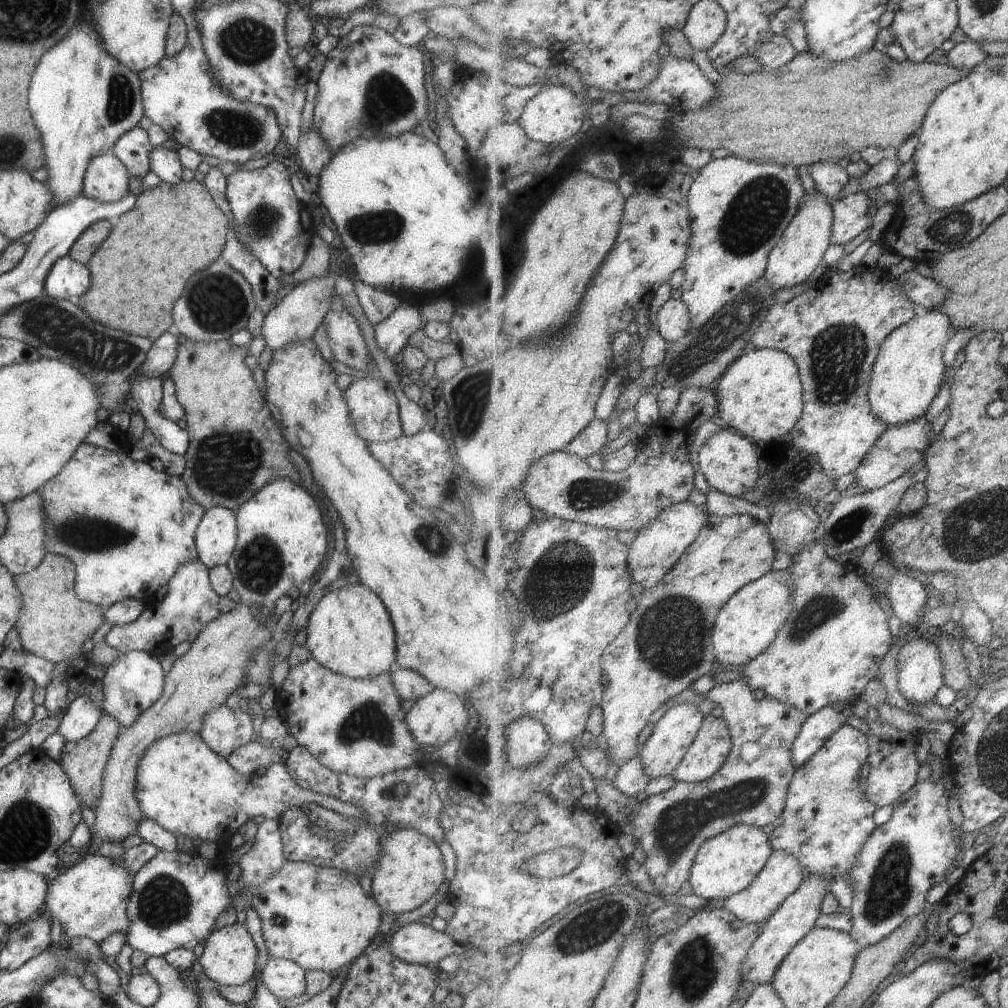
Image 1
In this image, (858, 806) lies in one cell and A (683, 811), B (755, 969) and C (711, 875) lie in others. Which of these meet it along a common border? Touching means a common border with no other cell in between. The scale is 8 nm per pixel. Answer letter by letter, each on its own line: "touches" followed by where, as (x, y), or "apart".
A: touches (788, 792)
B: touches (820, 877)
C: touches (771, 842)

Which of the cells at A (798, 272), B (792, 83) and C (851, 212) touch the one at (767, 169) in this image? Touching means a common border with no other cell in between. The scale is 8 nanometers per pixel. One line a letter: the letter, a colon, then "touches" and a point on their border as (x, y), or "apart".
A: touches (782, 236)
B: touches (764, 160)
C: apart

